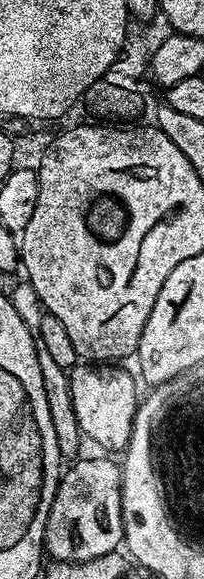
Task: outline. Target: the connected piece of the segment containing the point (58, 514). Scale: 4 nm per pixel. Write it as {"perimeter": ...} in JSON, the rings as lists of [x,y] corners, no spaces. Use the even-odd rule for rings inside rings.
{"perimeter":[[[82,458],[72,461],[62,471],[57,496],[49,508],[43,544],[46,553],[56,562],[106,558],[114,555],[118,546],[120,549],[124,545],[123,471],[120,463],[110,462],[107,458]]]}

